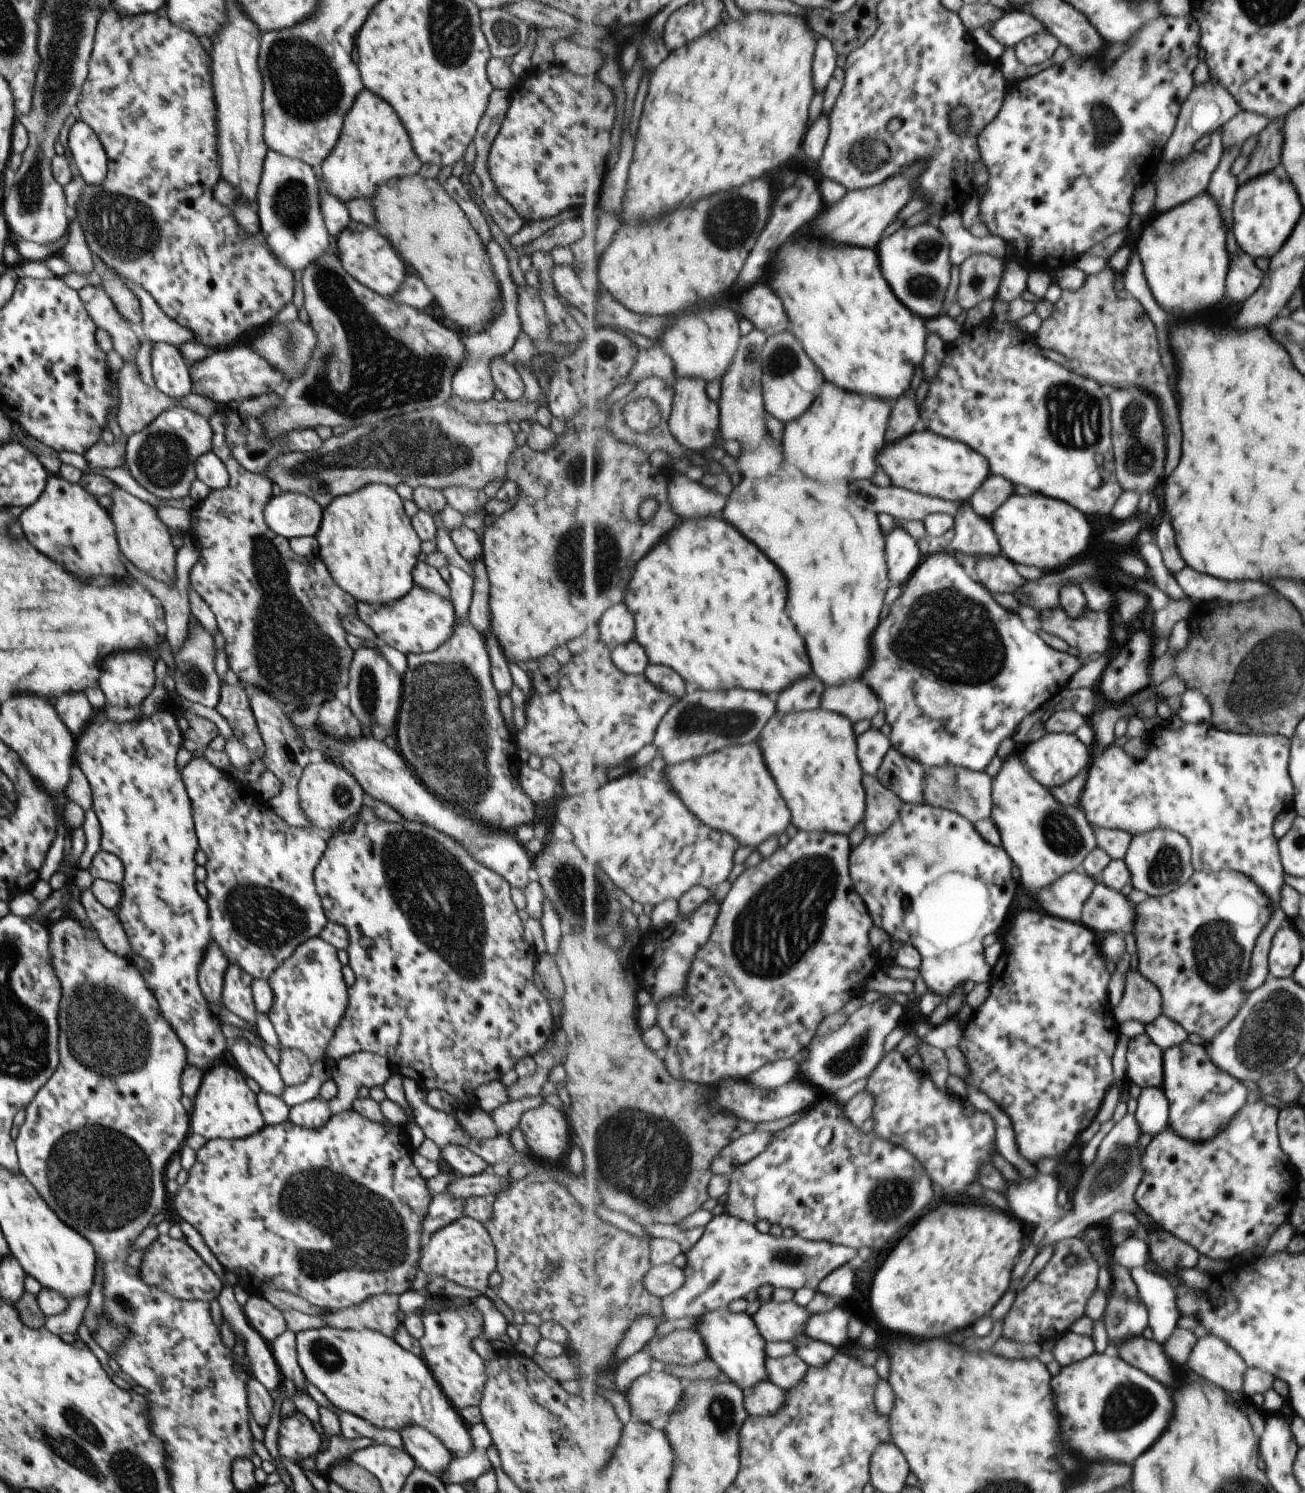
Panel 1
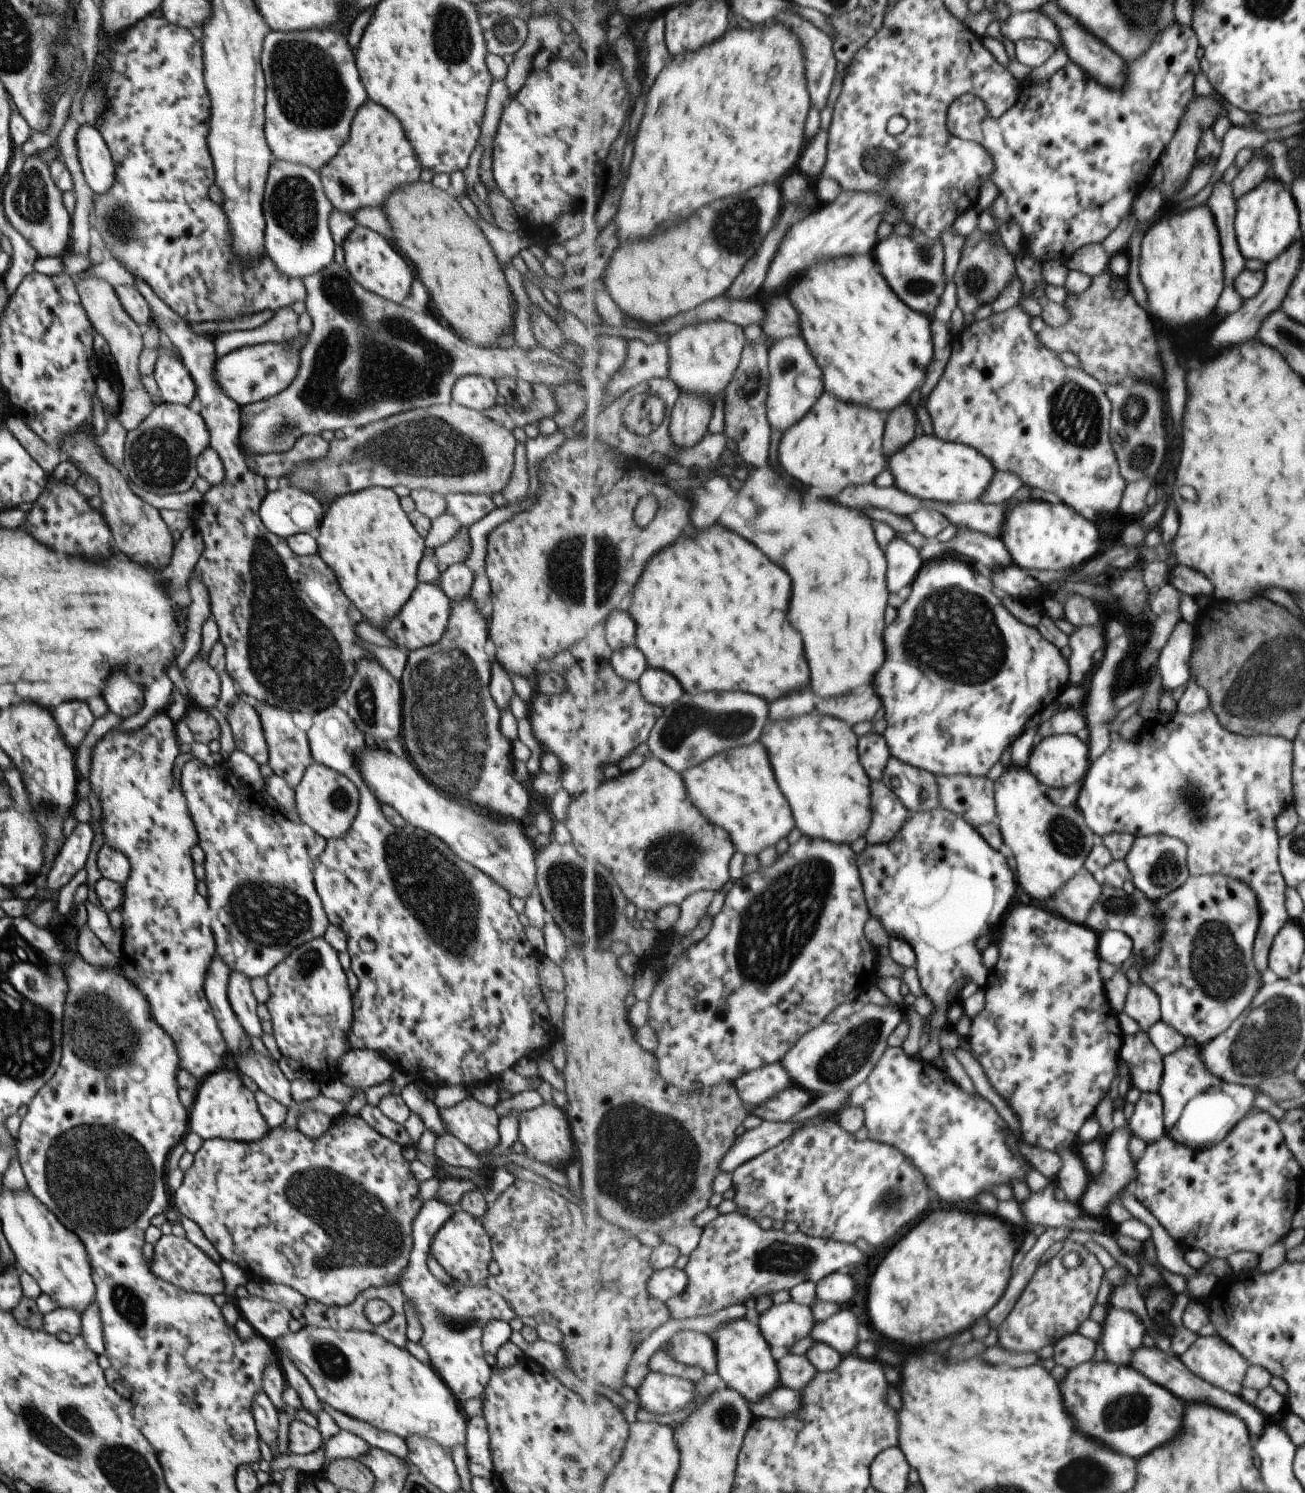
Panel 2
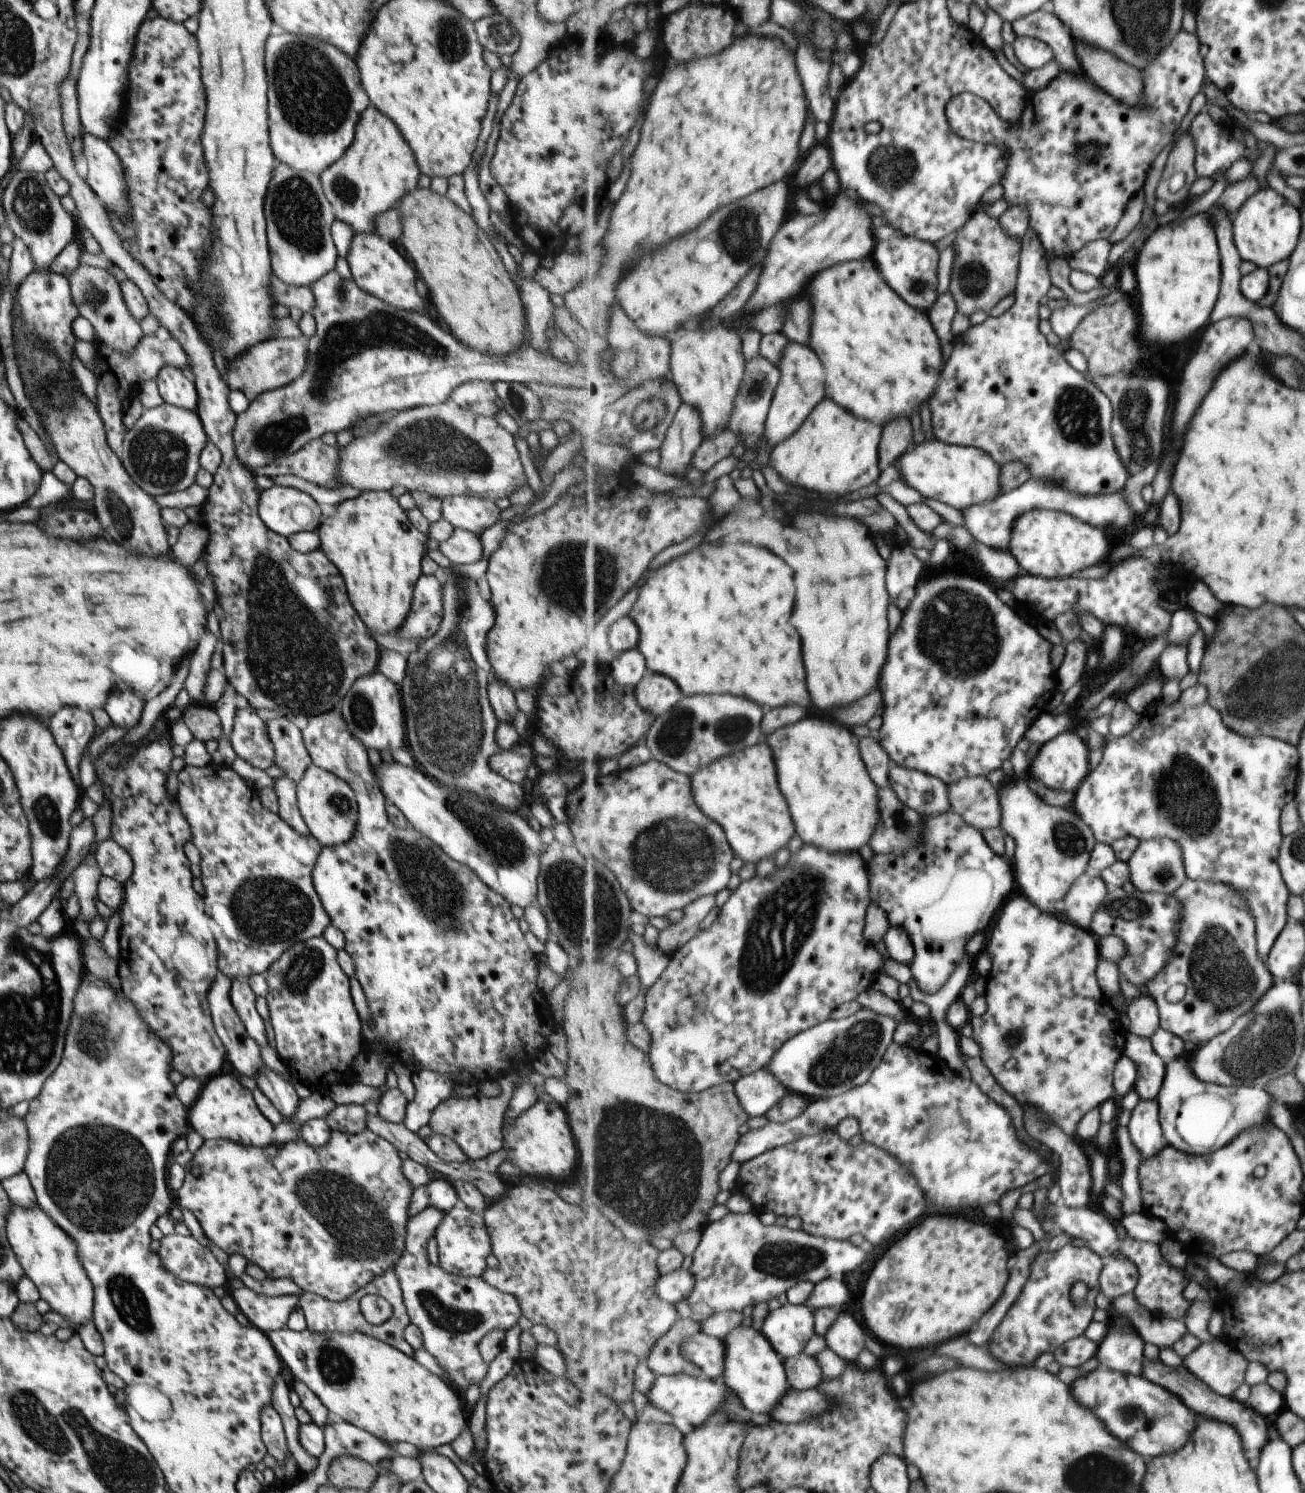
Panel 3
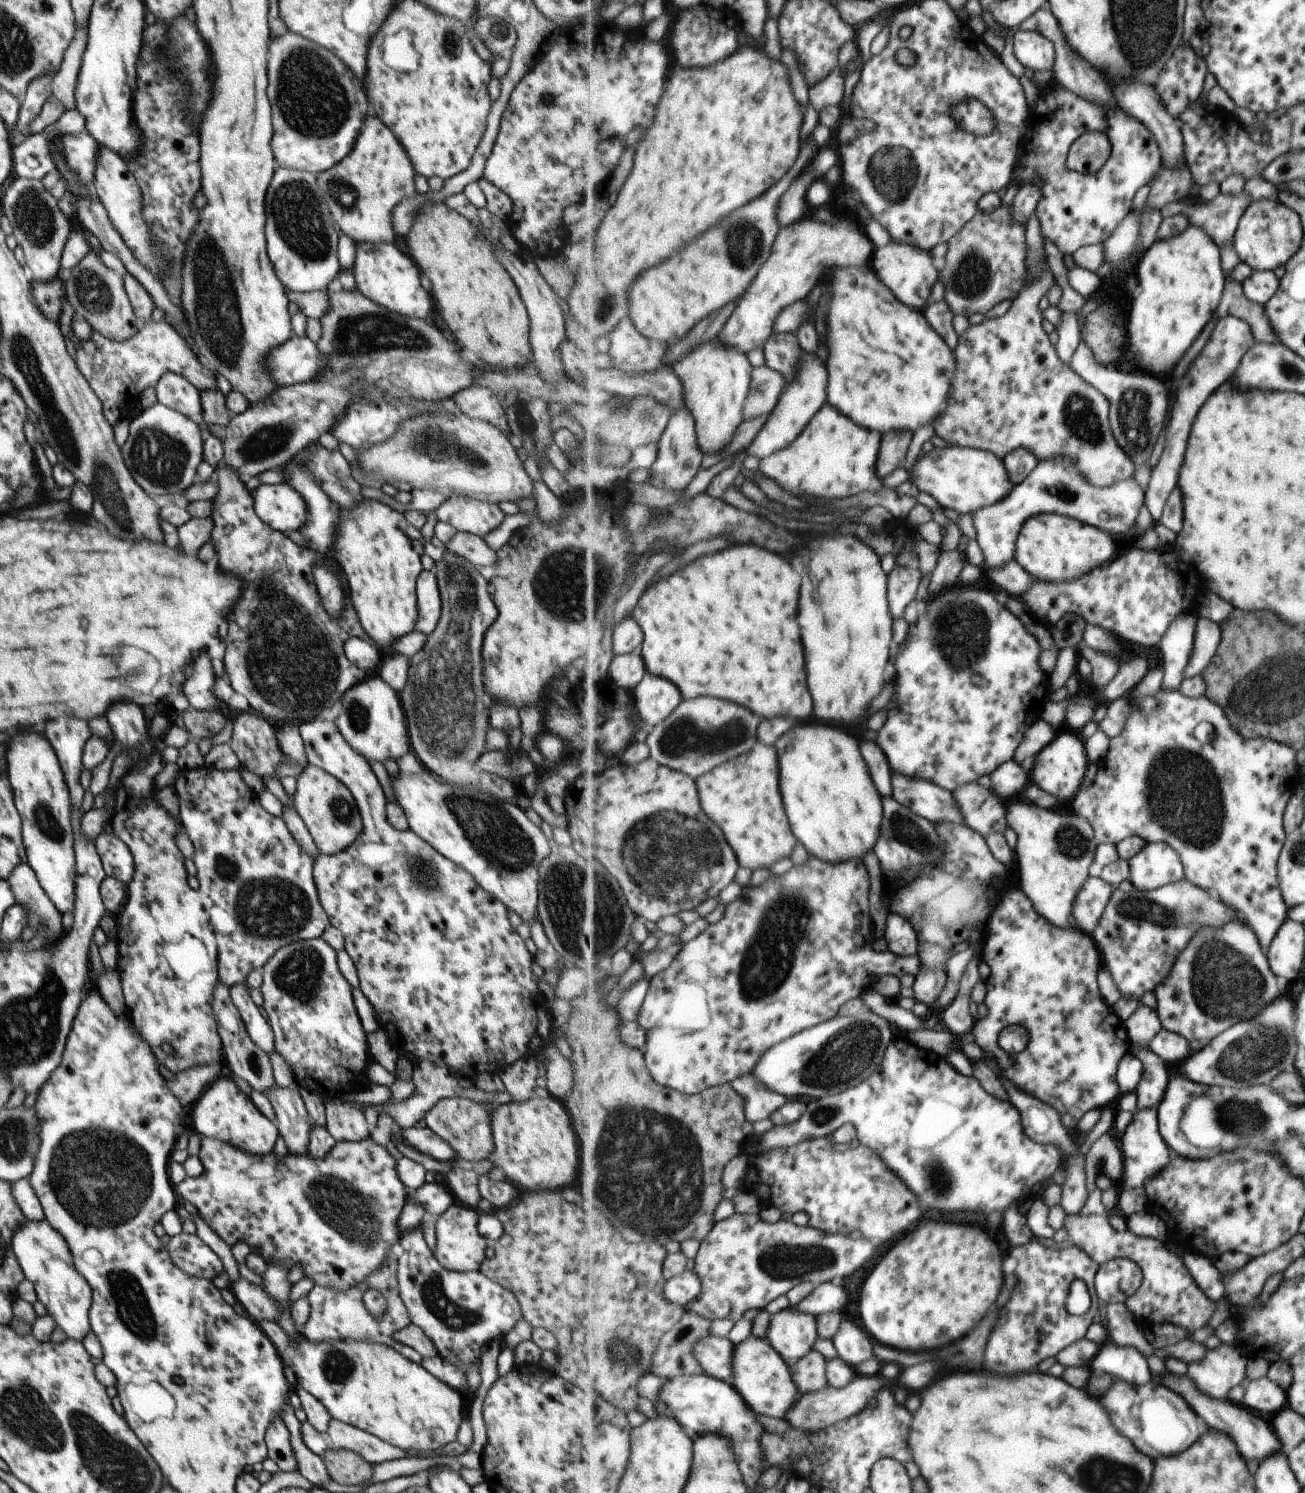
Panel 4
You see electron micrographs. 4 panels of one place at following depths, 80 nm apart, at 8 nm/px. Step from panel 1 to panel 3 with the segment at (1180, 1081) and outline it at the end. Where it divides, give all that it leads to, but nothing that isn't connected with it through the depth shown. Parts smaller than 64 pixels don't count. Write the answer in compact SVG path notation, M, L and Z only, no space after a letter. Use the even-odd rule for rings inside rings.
M1184 1055L1169 1061L1163 1088L1158 1096L1160 1104L1160 1117L1164 1137L1169 1145L1177 1147L1192 1155L1206 1155L1227 1146L1243 1130L1253 1125L1266 1125L1271 1123L1267 1112L1267 1104L1272 1097L1262 1087L1249 1085L1225 1086L1219 1083L1205 1082L1200 1079L1192 1067L1192 1055Z

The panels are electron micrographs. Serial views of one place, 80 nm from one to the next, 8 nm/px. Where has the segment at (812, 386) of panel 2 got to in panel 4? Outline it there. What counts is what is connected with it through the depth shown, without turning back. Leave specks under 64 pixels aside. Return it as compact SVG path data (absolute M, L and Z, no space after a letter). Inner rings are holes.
M805 354L805 358L800 358L800 369L796 377L790 385L786 384L777 406L769 414L757 438L748 446L747 454L760 460L783 450L803 432L825 402L827 402L827 368L819 356Z

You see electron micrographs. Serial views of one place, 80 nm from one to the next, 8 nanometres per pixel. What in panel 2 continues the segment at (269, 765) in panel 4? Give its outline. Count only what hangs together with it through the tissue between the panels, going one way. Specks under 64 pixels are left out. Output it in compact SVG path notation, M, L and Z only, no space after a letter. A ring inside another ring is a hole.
M237 696L224 717L229 723L235 748L247 754L258 766L265 765L268 749L255 709Z

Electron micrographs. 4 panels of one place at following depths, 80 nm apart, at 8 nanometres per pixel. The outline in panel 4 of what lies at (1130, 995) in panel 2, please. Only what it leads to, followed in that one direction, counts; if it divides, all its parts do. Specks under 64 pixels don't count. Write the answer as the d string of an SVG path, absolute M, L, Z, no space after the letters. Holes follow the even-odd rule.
M1140 1004L1125 1021L1125 1028L1131 1038L1131 1045L1147 1045L1164 1028L1157 1009Z

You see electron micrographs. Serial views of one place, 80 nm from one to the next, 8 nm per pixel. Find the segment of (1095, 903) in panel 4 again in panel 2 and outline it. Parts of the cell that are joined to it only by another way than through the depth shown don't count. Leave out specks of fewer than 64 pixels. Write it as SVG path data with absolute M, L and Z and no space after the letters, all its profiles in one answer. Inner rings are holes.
M1083 868L1046 906L1071 922L1086 925L1089 911L1102 895L1103 884L1100 876Z

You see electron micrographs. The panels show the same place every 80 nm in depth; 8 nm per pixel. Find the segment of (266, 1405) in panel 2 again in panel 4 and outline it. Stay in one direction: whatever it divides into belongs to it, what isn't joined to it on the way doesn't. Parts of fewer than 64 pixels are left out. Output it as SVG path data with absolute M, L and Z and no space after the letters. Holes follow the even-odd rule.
M279 1417L267 1425L264 1432L264 1443L267 1458L273 1460L280 1471L291 1472L296 1470L289 1433Z

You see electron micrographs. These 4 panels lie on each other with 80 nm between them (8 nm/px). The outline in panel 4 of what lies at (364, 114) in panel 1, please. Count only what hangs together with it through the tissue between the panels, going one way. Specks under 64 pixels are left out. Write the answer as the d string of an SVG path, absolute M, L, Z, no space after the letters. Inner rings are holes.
M371 110L364 116L361 128L355 137L352 149L336 165L316 176L317 186L328 206L336 227L354 242L393 242L392 221L393 207L405 197L415 194L414 170L397 137L380 121Z

